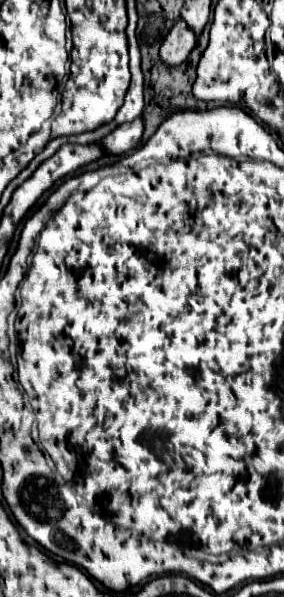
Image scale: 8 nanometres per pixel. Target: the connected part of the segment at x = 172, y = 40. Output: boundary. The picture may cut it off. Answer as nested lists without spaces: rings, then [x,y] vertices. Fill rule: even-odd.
[[[178,20],[170,30],[170,34],[166,36],[166,40],[162,42],[160,56],[166,64],[176,66],[188,58],[194,46],[196,46],[196,34],[192,34],[192,30],[188,30],[188,26],[184,26],[184,22]]]

